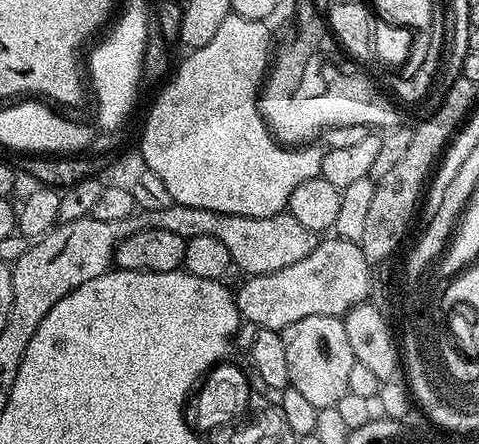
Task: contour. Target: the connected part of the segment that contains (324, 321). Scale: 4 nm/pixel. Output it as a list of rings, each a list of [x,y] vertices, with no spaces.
[[[309,315],[309,319],[297,319],[282,331],[285,356],[289,367],[290,388],[301,391],[319,410],[336,405],[349,387],[349,371],[355,366],[353,347],[349,347],[349,335],[338,317]]]

